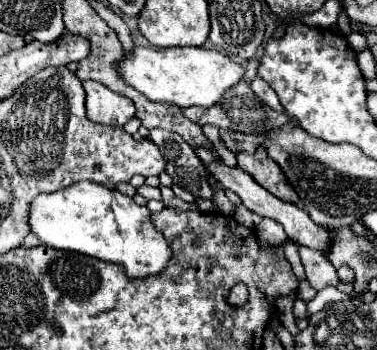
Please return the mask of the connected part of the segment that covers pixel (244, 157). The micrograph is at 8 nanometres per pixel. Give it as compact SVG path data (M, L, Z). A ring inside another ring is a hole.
M260 149L260 153L254 153L254 155L240 153L238 167L244 169L248 175L252 175L256 183L260 183L264 189L268 189L278 199L298 203L298 193L292 189L282 169L276 165L276 161L272 161L264 153L264 149Z

